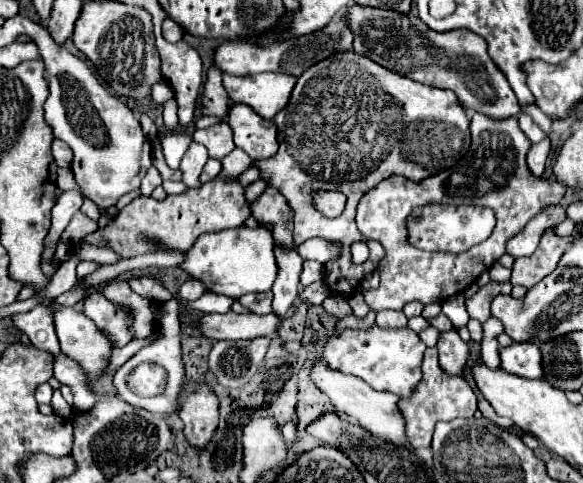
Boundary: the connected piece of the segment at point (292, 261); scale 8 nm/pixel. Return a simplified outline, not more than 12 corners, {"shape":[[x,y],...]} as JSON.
{"shape":[[277,251],[273,313],[285,319],[301,289],[303,259]]}

